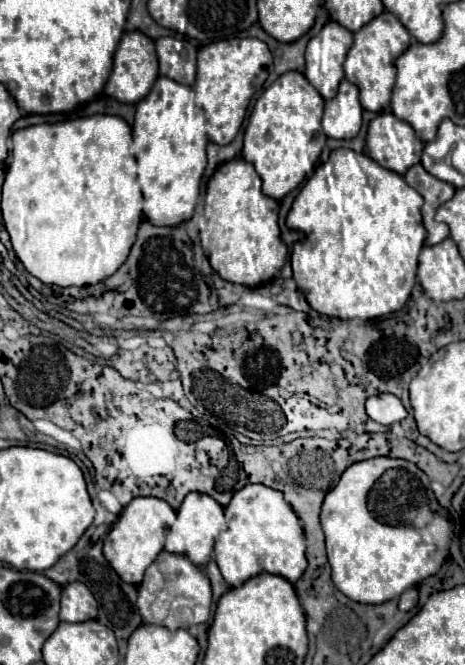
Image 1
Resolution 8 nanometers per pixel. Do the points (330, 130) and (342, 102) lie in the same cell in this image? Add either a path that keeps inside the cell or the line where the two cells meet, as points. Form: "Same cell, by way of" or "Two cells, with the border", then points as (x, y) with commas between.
Same cell, by way of (340, 121)

